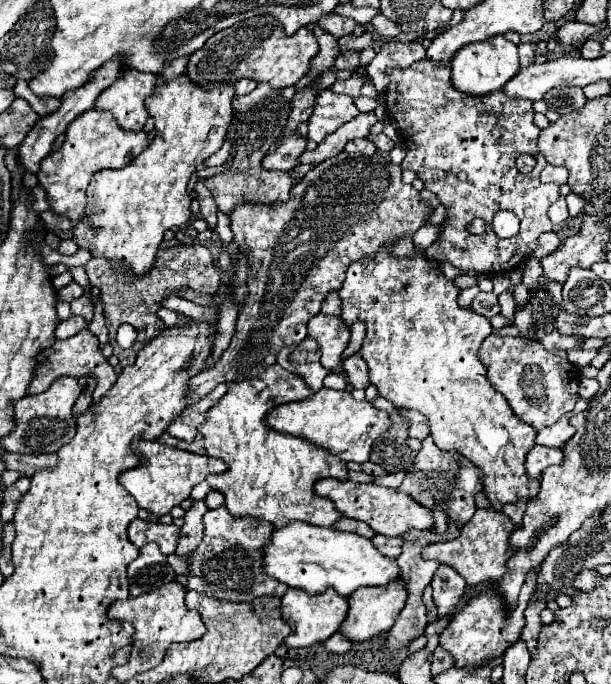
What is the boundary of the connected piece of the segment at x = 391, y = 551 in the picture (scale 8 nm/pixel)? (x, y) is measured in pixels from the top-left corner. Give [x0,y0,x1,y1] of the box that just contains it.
[372,534,402,560]

